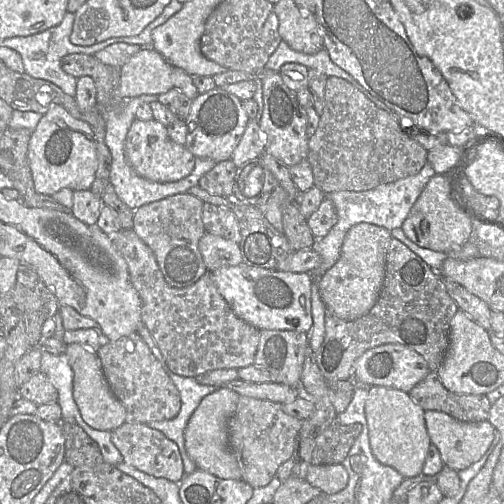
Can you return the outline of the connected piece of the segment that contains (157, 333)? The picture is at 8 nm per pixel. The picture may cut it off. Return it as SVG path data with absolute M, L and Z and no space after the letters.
M121 230L112 236L113 243L127 263L130 281L141 299L142 323L148 328L164 358L163 366L169 372L183 377L197 377L216 369L241 369L254 364L258 344L259 330L239 319L218 292L211 273L222 267L237 266L242 263L238 244L220 236L206 233L199 241L207 273L195 284L187 288L169 286L159 269L152 250L131 230Z

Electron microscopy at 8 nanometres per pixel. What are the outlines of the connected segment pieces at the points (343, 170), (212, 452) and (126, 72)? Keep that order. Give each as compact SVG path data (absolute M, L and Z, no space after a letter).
M328 76L325 86L324 108L319 125L308 140L307 161L313 173L314 185L323 193L336 191L367 191L417 174L427 163L428 151L405 131L391 113L377 107L361 91L346 80Z
M220 387L205 396L190 417L184 431L185 448L197 469L222 479L242 479L242 466L229 444L228 422L235 413L240 395Z
M140 50L120 68L120 95L124 99L161 95L174 86L172 65L155 50Z

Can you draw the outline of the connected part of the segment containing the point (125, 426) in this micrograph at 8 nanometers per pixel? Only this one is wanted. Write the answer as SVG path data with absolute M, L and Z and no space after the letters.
M123 423L111 431L111 441L119 450L122 462L146 474L175 483L180 483L186 476L178 445L145 423Z

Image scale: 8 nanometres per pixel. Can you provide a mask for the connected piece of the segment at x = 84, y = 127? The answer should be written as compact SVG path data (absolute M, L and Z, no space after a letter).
M60 105L52 106L42 116L36 129L31 132L27 157L34 183L34 190L38 194L52 196L64 188L73 191L90 190L95 180L97 154L93 130L87 122L75 118Z

